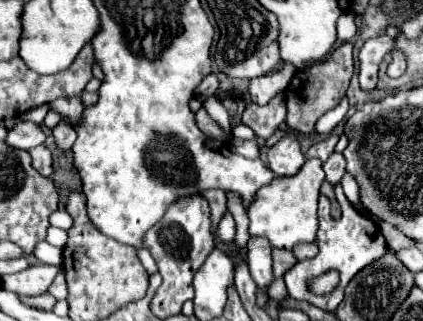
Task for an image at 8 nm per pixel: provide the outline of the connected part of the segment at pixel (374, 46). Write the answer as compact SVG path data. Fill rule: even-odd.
M376 37L368 39L364 47L360 49L360 87L364 91L372 91L378 83L378 65L386 53L392 53L394 57L402 57L400 51L394 51L390 37Z

